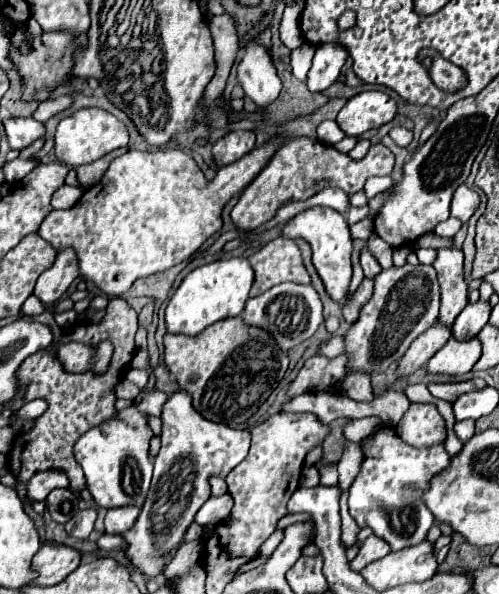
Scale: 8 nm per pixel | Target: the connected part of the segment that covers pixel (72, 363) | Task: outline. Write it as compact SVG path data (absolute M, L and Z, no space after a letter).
M110 340L100 342L98 346L88 346L84 342L68 342L58 346L58 360L62 368L70 374L104 374L110 366L114 346Z

